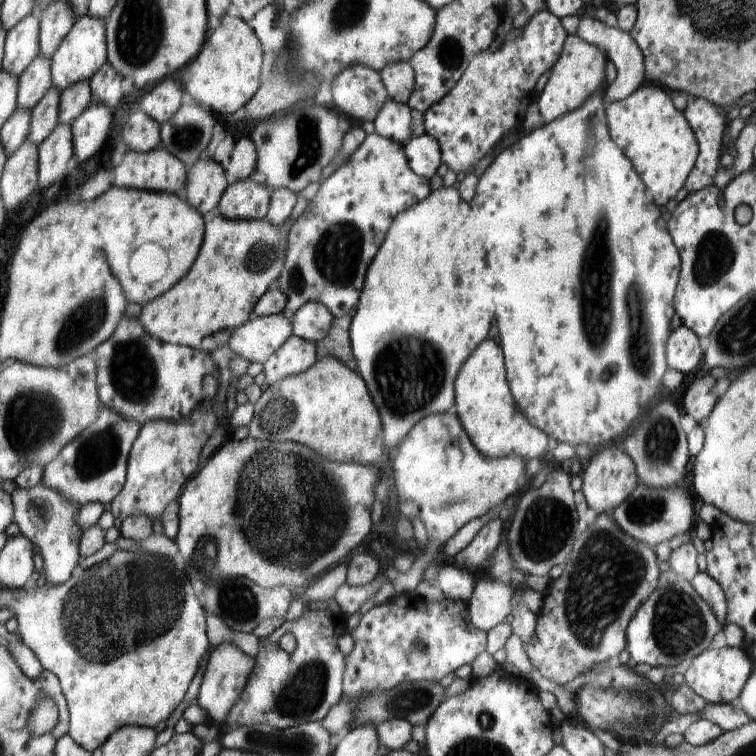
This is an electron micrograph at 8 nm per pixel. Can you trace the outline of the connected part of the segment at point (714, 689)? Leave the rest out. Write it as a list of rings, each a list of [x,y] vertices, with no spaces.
[[[740,647],[708,648],[692,659],[692,663],[684,674],[684,680],[706,703],[728,704],[734,701],[734,698],[738,698],[740,692],[743,692],[752,671],[752,664],[742,654]]]

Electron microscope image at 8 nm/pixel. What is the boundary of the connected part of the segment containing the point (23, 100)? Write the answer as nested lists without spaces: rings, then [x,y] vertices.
[[[39,56],[20,79],[19,109],[36,110],[42,98],[52,85],[50,62],[46,56]]]

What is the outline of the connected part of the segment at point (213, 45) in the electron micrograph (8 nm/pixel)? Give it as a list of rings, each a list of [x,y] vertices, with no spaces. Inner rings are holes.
[[[236,13],[220,19],[220,26],[208,34],[203,49],[188,66],[190,81],[183,84],[188,99],[222,116],[232,115],[259,92],[263,47],[258,35]]]

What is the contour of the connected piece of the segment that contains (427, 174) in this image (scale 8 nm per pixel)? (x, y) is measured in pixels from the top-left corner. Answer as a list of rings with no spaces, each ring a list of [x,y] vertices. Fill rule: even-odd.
[[[426,133],[422,136],[412,136],[408,144],[403,145],[404,154],[411,170],[421,177],[430,178],[443,171],[442,150],[434,138]]]

